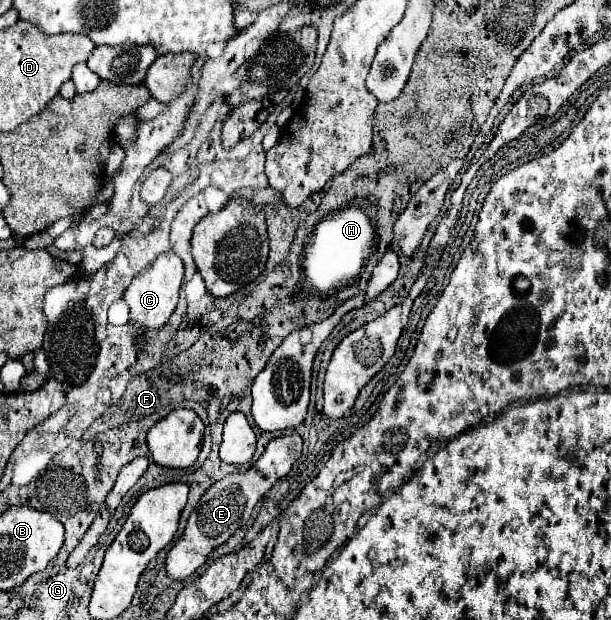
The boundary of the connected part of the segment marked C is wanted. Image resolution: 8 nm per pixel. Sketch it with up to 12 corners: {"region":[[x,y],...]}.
{"region":[[159,255],[123,295],[129,323],[161,329],[177,305],[183,263]]}

